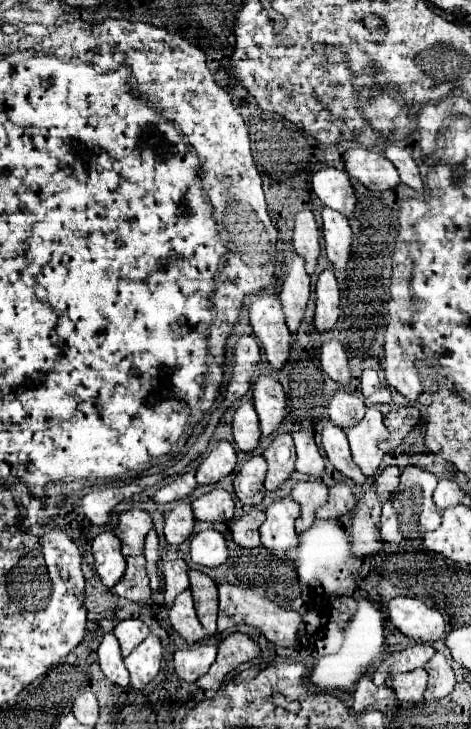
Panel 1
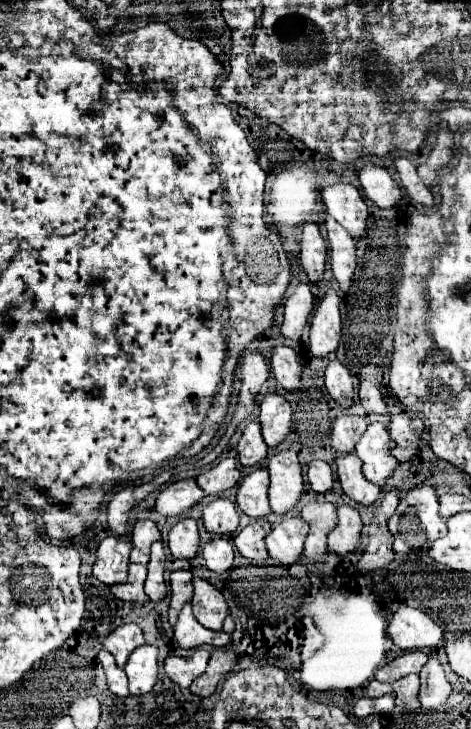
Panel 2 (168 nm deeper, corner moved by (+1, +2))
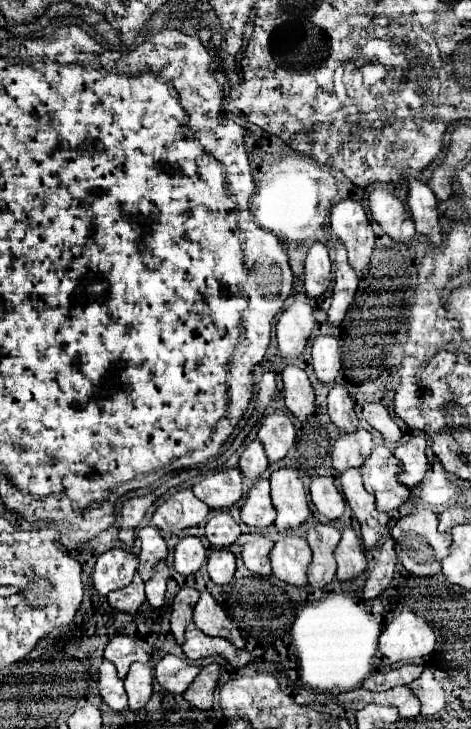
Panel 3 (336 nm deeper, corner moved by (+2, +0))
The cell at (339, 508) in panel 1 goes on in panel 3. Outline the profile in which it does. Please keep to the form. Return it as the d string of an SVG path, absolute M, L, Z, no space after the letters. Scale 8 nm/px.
M351 524L341 530L341 542L335 548L335 560L339 580L351 580L367 570L367 558L363 554L361 540Z

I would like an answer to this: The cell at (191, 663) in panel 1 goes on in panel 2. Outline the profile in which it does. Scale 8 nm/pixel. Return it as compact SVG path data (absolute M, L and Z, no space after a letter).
M198 648L188 656L168 656L164 660L164 672L172 682L188 688L194 678L204 674L208 658L210 658L210 650L206 648Z

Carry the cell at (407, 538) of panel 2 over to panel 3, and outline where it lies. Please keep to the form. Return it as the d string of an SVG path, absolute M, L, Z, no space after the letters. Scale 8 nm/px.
M419 510L415 514L401 516L397 524L391 530L391 536L395 540L395 552L399 562L405 566L407 572L415 576L433 576L441 570L441 558L447 554L447 548L451 544L449 532L437 530L437 514L431 510Z

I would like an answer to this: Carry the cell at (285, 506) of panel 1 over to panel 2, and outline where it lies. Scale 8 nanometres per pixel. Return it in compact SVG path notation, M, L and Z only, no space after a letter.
M290 516L272 526L272 532L266 536L266 550L278 566L292 566L302 556L306 536L308 524L300 516Z

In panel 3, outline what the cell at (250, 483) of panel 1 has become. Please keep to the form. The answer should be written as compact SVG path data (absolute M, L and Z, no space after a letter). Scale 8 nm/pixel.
M259 478L257 484L249 490L247 500L241 508L241 522L255 528L267 528L275 520L275 508L269 498L269 480Z

